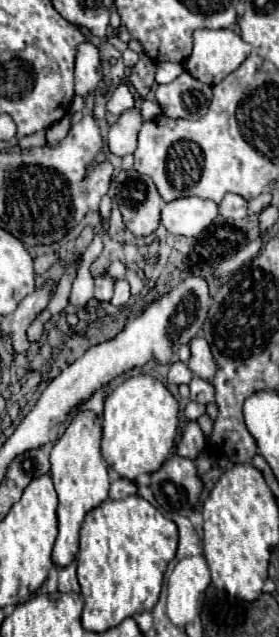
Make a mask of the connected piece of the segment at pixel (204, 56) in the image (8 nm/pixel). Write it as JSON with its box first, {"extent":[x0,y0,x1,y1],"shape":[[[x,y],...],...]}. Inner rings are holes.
{"extent":[186,28,250,84],"shape":[[[230,28],[196,30],[194,50],[186,62],[186,72],[204,84],[218,84],[234,72],[250,54],[248,42]]]}

